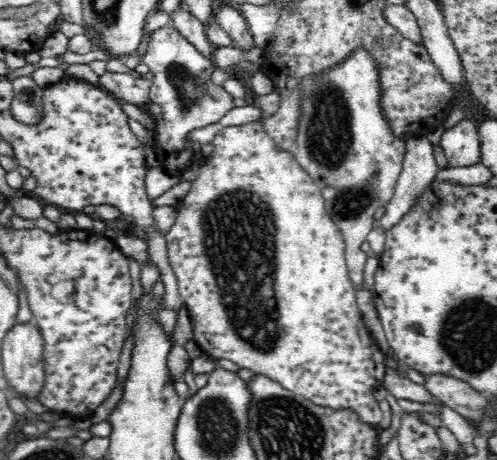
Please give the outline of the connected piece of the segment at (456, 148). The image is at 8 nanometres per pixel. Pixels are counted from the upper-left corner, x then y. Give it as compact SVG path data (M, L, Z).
M467 119L445 129L439 145L444 149L450 167L470 166L481 160L478 128Z

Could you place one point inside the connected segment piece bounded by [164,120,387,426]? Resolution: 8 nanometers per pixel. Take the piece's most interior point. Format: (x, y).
(261, 268)

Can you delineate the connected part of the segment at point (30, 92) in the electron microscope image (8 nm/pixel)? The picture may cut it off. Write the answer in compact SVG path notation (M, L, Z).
M20 76L11 81L14 100L10 111L14 119L24 124L38 124L42 119L42 90L30 76Z

